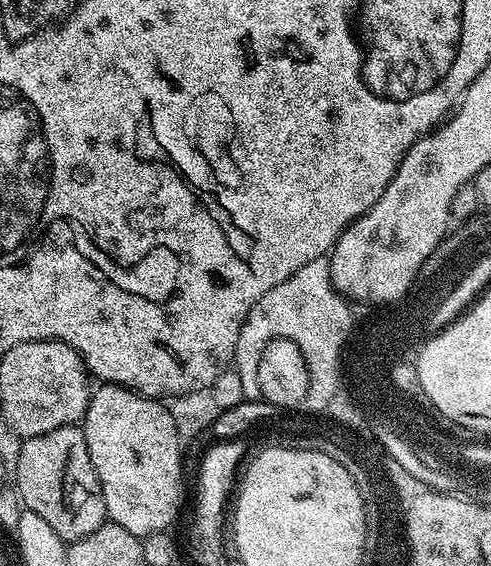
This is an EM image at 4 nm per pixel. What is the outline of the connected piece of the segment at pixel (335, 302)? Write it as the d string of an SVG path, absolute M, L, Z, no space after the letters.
M324 258L306 262L306 266L302 266L302 270L295 272L289 280L262 294L262 298L254 302L238 334L234 369L240 379L240 396L245 401L257 399L258 358L262 358L262 350L266 350L272 340L272 332L280 334L280 340L294 342L294 346L302 350L311 374L308 388L316 388L316 400L332 396L332 388L336 388L336 348L340 348L340 336L344 336L344 328L348 328L348 307L349 301L332 284L330 266Z

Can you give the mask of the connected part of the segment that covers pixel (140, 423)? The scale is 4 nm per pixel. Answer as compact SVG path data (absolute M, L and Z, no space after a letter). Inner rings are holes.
M101 383L93 391L92 398L88 402L88 409L84 412L82 427L84 429L84 437L86 438L86 450L90 450L90 462L94 462L94 474L98 474L100 485L102 486L102 498L106 502L106 510L108 511L107 519L111 523L116 524L120 520L148 520L148 536L156 531L152 529L152 520L169 520L176 510L177 487L186 483L184 476L184 460L180 457L180 447L182 441L175 429L174 419L167 412L165 405L159 399L142 396L138 392L131 392L128 388L123 388L117 384Z

